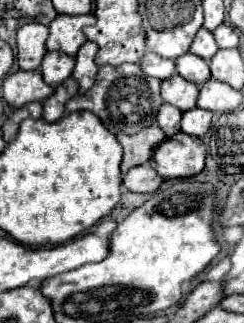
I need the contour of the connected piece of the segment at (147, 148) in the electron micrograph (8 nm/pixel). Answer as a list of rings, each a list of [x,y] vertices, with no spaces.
[[[158,125],[146,127],[138,135],[118,135],[118,141],[124,147],[122,173],[128,173],[132,167],[146,163],[152,157],[154,147],[158,147],[162,139],[166,139],[166,135]]]

